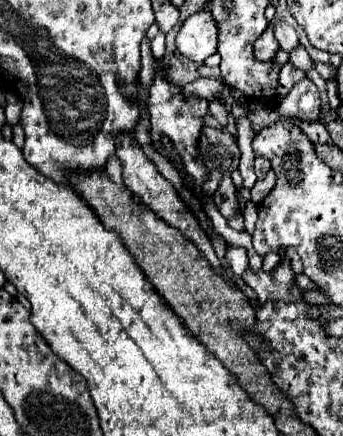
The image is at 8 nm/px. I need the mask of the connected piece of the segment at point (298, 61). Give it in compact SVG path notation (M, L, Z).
M302 44L296 47L296 50L290 54L290 62L295 68L308 72L313 64L308 52Z

